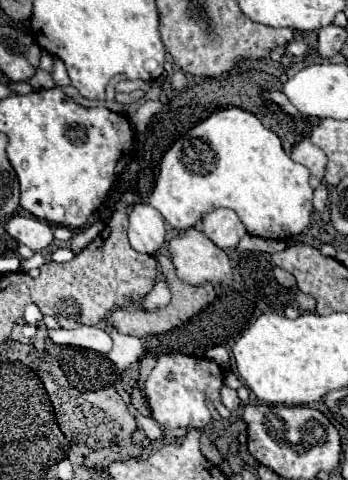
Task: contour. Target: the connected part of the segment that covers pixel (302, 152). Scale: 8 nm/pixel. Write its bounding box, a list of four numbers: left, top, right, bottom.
[290,140,328,188]

